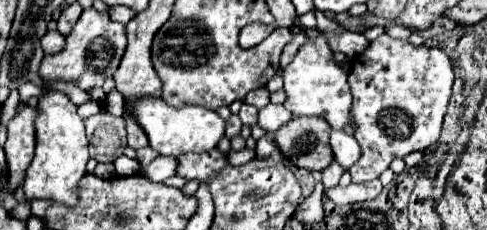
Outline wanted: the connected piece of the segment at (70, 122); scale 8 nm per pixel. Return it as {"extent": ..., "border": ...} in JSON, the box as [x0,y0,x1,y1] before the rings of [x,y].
{"extent":[20,84,88,206],"border":[[[22,84],[20,96],[36,96],[38,98],[38,116],[34,120],[36,128],[36,154],[32,164],[26,170],[24,178],[24,194],[28,200],[34,198],[52,198],[62,204],[74,206],[78,202],[78,182],[86,174],[88,156],[88,138],[84,132],[84,120],[76,112],[76,104],[58,90],[42,90],[34,84]]]}

